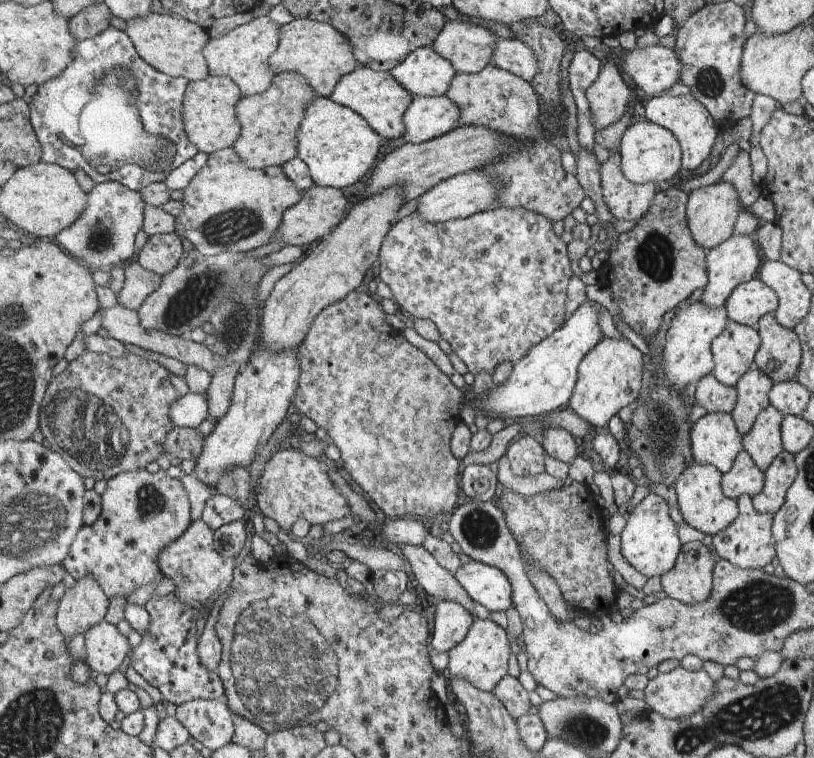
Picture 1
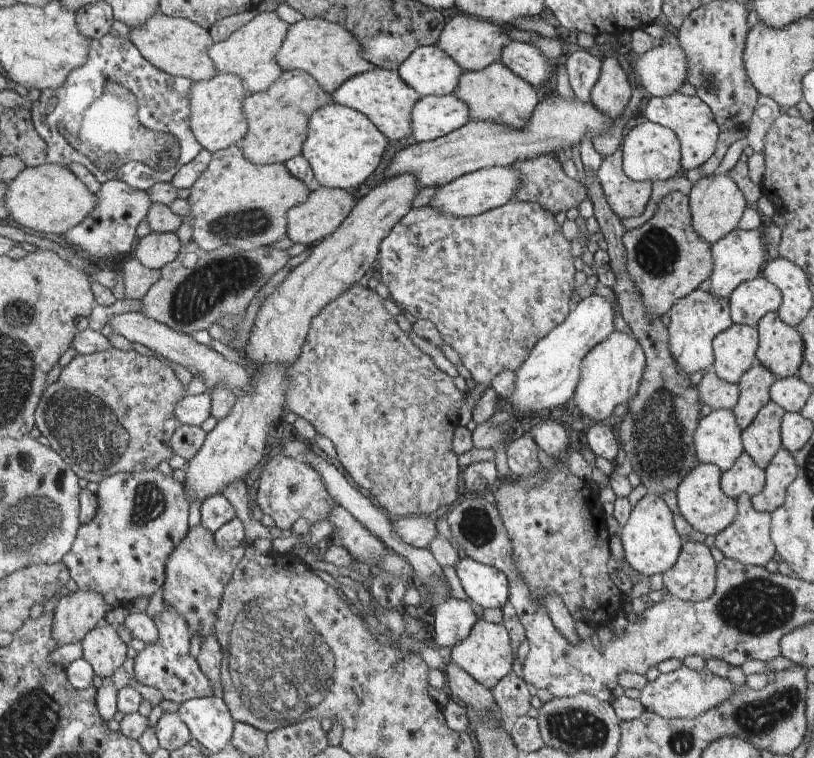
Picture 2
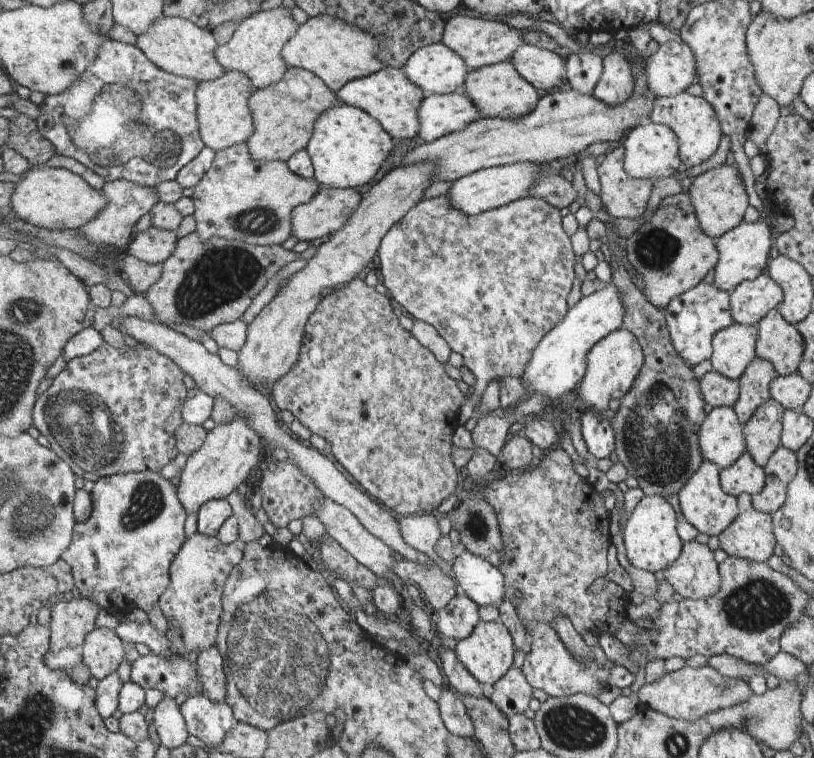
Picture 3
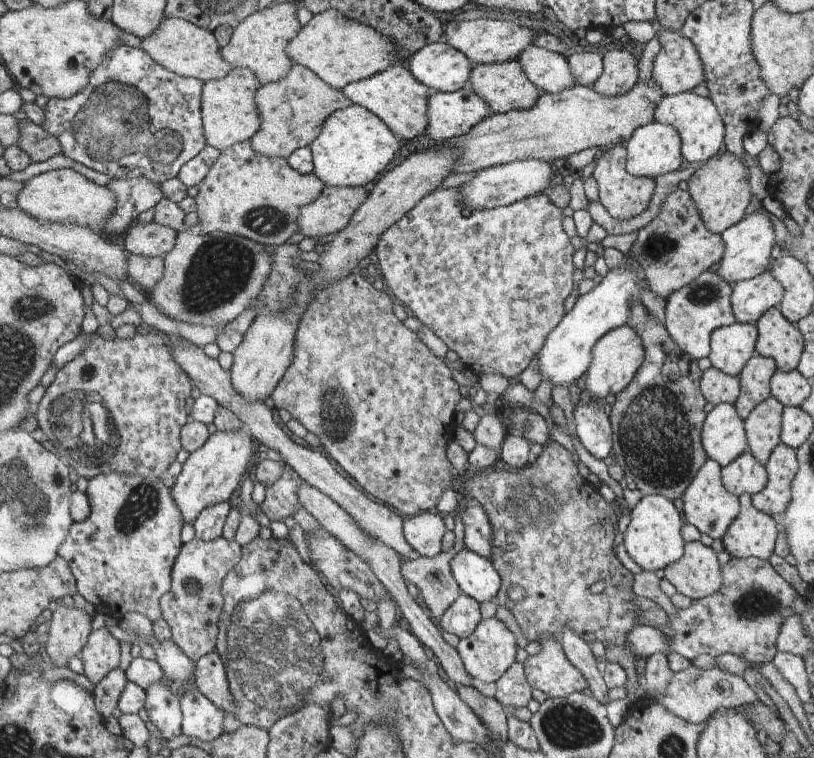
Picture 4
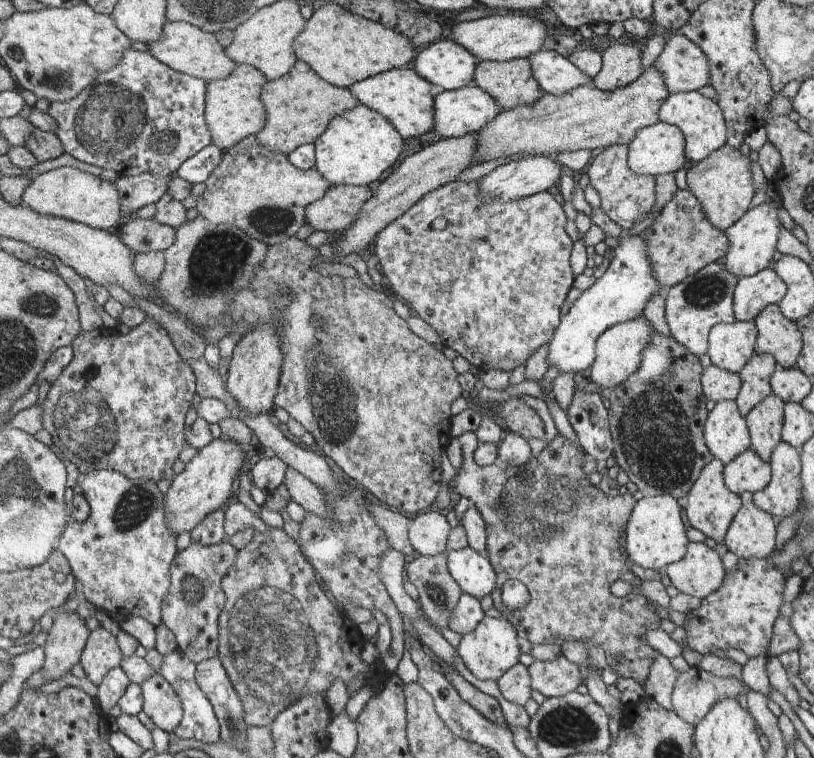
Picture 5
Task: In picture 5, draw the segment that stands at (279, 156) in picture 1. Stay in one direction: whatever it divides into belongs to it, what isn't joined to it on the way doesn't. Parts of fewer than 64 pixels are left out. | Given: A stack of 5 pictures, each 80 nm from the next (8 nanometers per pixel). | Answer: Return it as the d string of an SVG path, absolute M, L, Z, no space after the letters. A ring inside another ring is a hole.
M306 62L297 64L283 76L268 80L262 86L261 99L266 111L266 122L254 137L258 144L278 153L291 153L299 145L313 143L333 118L359 104L348 88L333 86L319 78Z

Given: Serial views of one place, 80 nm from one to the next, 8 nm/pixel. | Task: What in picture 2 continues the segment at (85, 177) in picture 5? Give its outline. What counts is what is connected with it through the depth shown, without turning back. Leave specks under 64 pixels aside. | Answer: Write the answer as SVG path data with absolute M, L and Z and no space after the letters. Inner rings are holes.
M43 163L25 167L8 182L4 198L9 222L27 232L57 238L83 221L98 204L98 198L77 179L67 166Z

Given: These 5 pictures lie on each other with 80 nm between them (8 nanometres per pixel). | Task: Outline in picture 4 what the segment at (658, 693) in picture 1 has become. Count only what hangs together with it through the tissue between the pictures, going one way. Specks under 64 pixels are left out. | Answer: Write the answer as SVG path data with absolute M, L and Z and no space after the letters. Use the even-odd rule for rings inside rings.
M692 664L684 670L674 673L672 680L666 687L666 692L661 697L653 697L666 709L693 724L705 722L713 711L718 709L739 708L741 704L753 705L759 700L753 689L736 674L722 671L717 667L701 670Z

